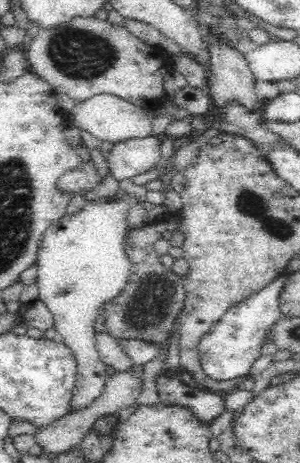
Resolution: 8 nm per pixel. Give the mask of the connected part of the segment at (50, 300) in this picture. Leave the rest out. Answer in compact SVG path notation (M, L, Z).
M128 195L124 196L122 200L118 200L118 202L114 202L113 200L106 198L91 202L84 201L83 206L78 210L78 212L72 215L65 215L62 220L56 222L56 224L52 224L52 226L50 226L50 229L46 230L46 234L42 236L41 244L38 246L38 256L36 258L35 264L38 265L38 268L36 270L36 282L38 286L39 299L40 301L48 305L48 310L54 317L54 329L57 332L57 338L64 341L64 343L66 343L66 346L72 349L72 353L74 353L77 364L75 387L72 391L72 396L69 402L70 411L82 410L82 408L86 408L86 406L88 406L88 404L90 404L95 398L98 398L98 395L102 394L103 386L106 384L106 380L108 380L108 378L110 377L106 373L106 365L102 362L99 352L95 347L94 324L96 323L98 316L102 315L102 303L104 301L110 300L111 298L114 298L123 289L123 286L126 284L126 281L128 280L130 274L129 268L131 264L126 258L123 246L126 238L126 228L128 228L126 214L128 214L128 210L130 210L133 204L137 203L133 200L130 200Z

